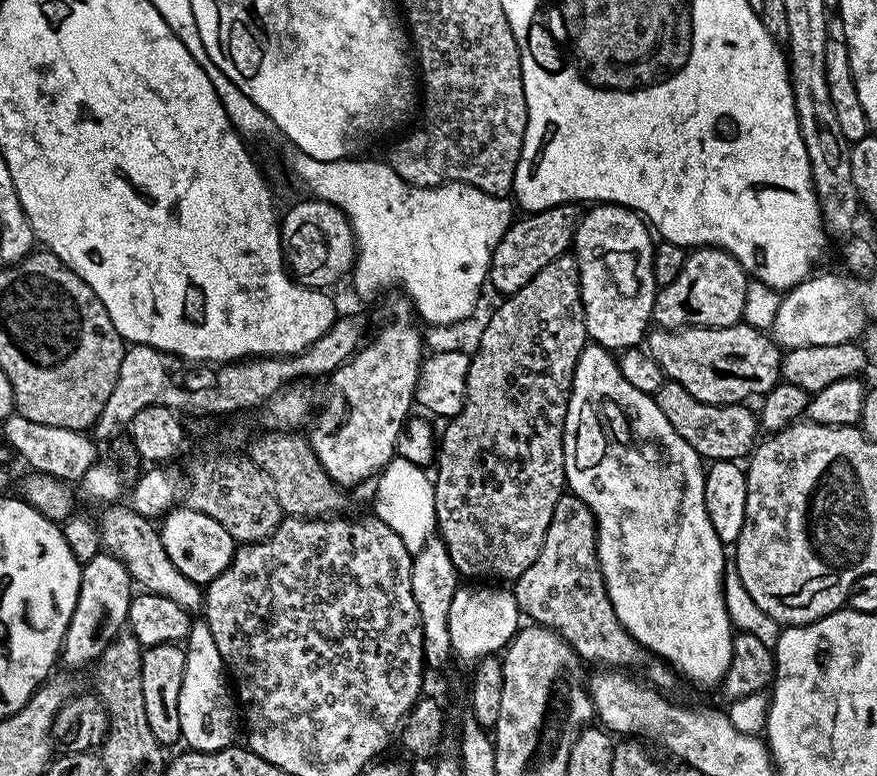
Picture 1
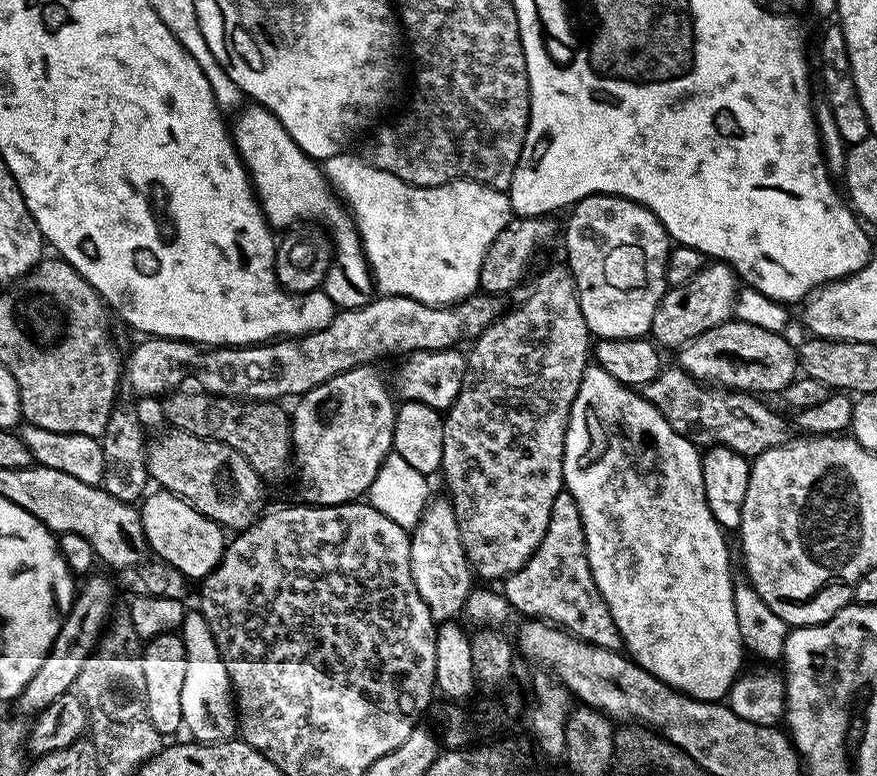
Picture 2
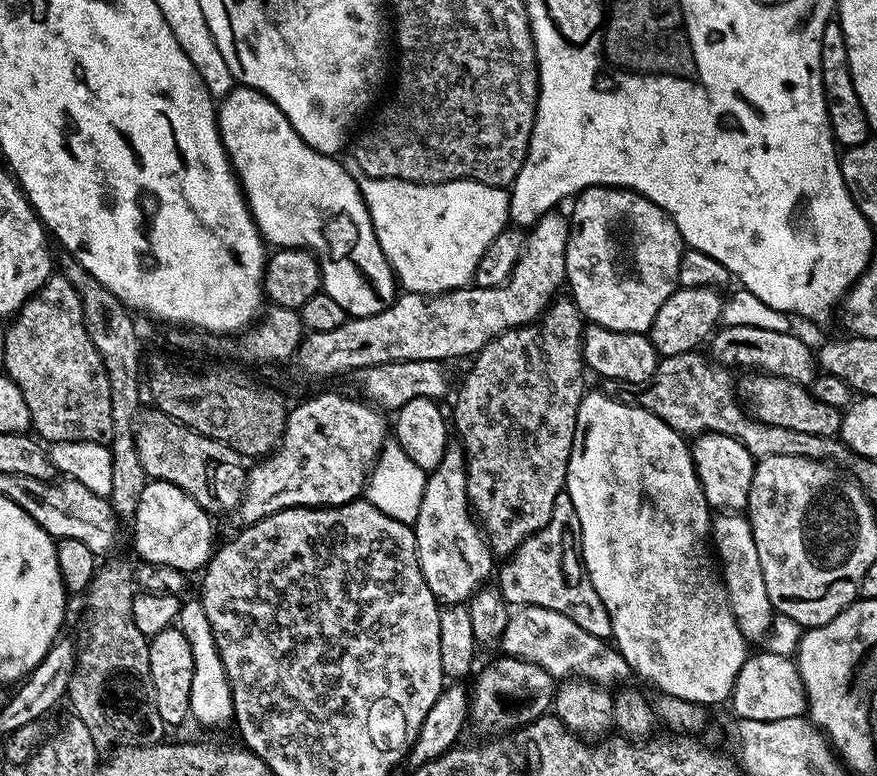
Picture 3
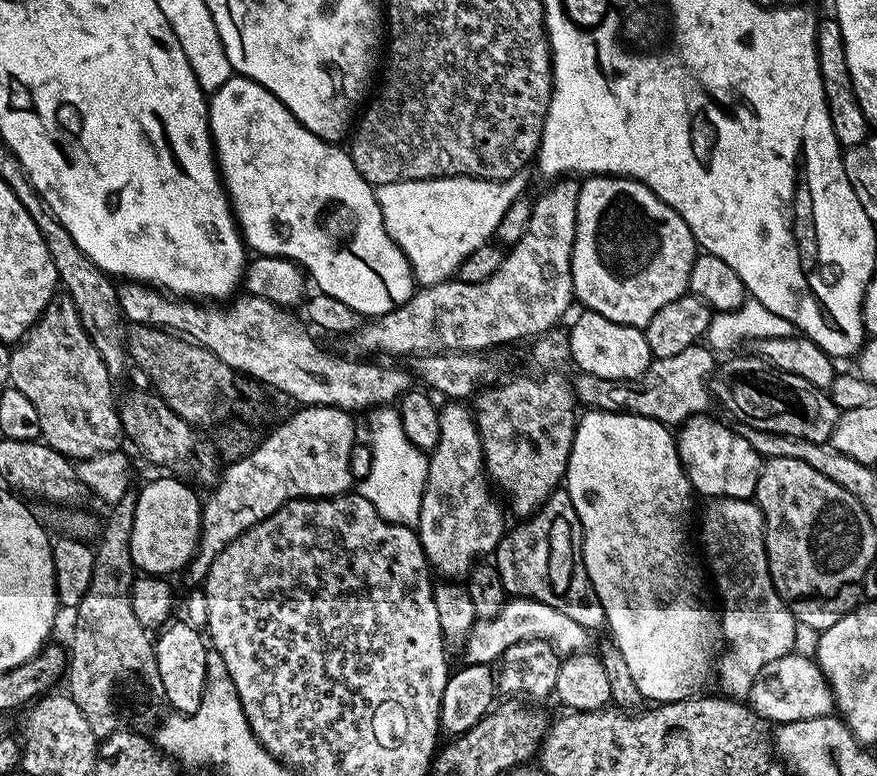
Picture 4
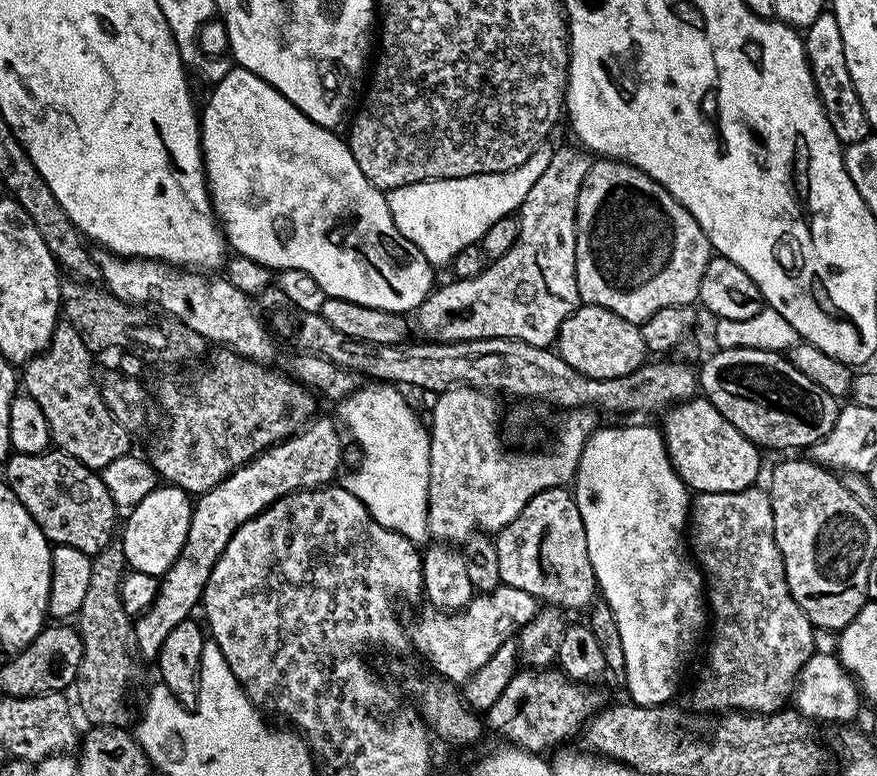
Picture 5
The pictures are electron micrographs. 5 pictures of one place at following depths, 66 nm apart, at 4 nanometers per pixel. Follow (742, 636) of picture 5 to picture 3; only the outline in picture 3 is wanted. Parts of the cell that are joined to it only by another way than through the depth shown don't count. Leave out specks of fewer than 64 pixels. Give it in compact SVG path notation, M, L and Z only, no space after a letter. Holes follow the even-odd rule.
M721 511L713 519L710 540L714 545L714 556L724 581L730 610L742 630L744 639L749 642L763 641L772 627L774 609L770 602L770 594L766 594L766 584L762 582L762 564L758 562L758 546L754 546L754 534L747 515Z

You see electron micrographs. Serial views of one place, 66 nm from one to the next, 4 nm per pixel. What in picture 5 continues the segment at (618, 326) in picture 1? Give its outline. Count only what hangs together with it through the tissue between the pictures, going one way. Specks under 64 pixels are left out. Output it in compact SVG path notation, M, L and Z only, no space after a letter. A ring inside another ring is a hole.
M600 158L589 167L576 203L576 277L578 278L578 294L584 304L605 307L606 310L613 311L614 314L621 315L622 318L637 325L643 324L644 320L650 318L650 314L654 314L654 310L659 308L695 305L700 299L702 274L706 274L706 266L711 262L713 255L712 243L706 238L702 226L698 226L696 219L661 184L654 182L654 178L650 178L633 164L625 164L622 160Z

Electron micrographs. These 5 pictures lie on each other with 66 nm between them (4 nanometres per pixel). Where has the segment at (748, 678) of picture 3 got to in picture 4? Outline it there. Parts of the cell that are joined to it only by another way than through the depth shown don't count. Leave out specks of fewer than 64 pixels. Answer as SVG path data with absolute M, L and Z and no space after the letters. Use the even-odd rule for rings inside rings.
M797 654L783 656L769 664L748 691L746 703L760 719L776 726L826 716L834 708L832 690L820 665L811 655Z

